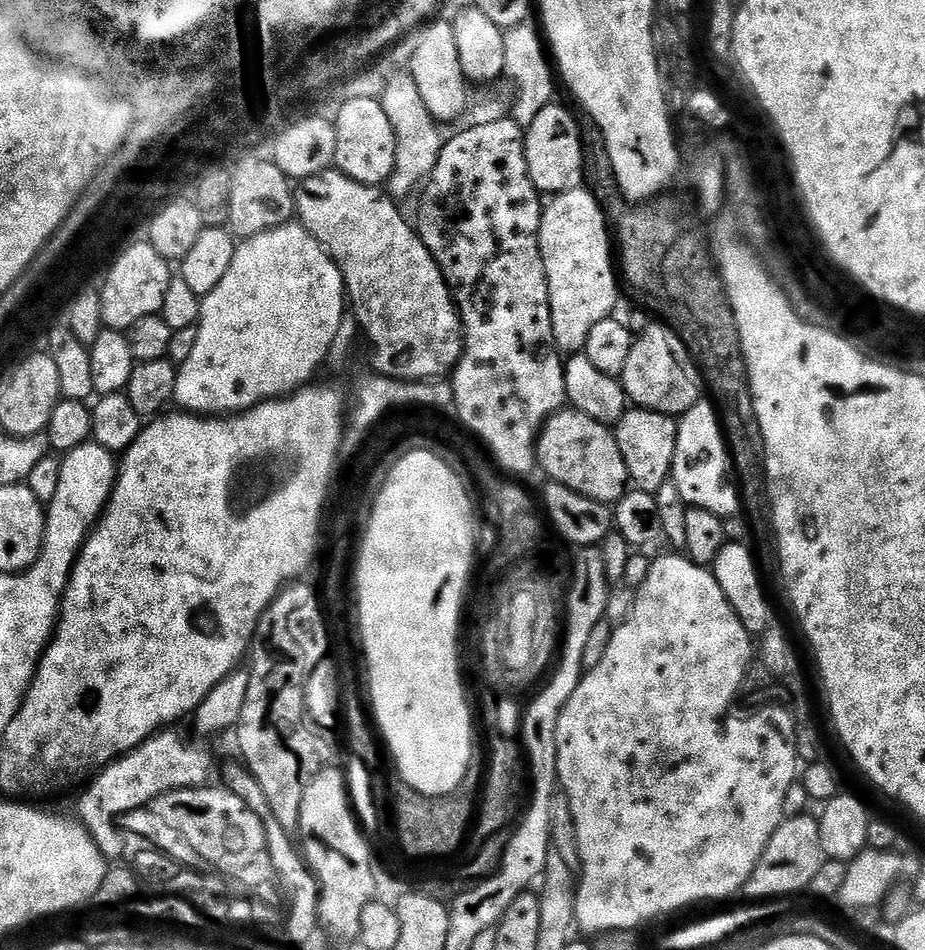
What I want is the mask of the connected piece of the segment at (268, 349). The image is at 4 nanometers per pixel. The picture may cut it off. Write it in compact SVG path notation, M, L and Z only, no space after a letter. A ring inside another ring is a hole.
M289 222L245 239L236 249L234 262L230 262L230 270L226 270L226 278L222 278L222 282L218 282L218 286L214 286L214 290L210 290L210 294L200 301L200 318L196 325L198 342L194 342L194 350L190 350L190 358L186 358L186 362L179 365L176 373L175 407L180 407L177 409L188 414L216 418L221 414L245 412L246 409L262 404L265 400L275 400L292 395L297 388L305 387L315 377L312 375L320 367L325 367L330 344L334 339L334 334L338 331L338 324L345 310L346 293L340 268L332 261L328 251L305 230L303 224Z

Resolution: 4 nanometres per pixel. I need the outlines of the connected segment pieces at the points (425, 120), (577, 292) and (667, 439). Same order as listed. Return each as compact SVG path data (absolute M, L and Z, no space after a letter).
M412 75L396 76L388 85L385 83L378 99L396 131L396 168L392 171L390 192L393 197L401 198L400 196L410 195L412 191L415 193L421 187L422 181L432 173L438 162L438 154L444 148L445 137L440 136L441 125L430 114L430 110L426 110L426 102L422 102L422 94L418 94L418 85L414 83Z
M569 186L555 193L549 199L552 201L543 205L538 230L554 338L564 354L583 353L590 326L613 315L620 296L616 289L618 272L612 269L610 224L604 221L599 202L586 189L576 187Z
M629 407L614 425L618 450L622 450L622 462L626 462L628 479L637 492L656 493L663 484L669 483L674 462L674 446L678 438L677 417L667 416L654 410Z

